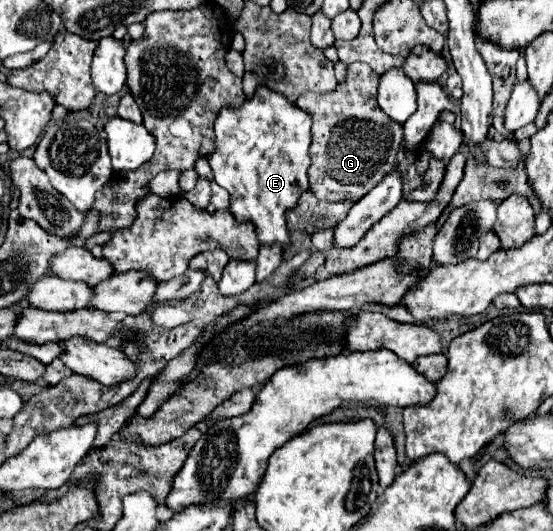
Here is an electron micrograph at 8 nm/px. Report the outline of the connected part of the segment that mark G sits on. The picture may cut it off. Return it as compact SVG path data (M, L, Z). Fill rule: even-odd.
M355 62L347 66L347 76L337 84L333 92L317 94L303 92L297 100L301 110L307 110L313 116L313 142L311 142L311 166L309 166L309 188L321 200L359 200L381 180L385 172L401 168L407 178L411 166L411 190L419 186L421 174L429 164L429 154L423 146L415 154L403 150L403 126L395 120L389 120L377 104L379 74L369 68L369 64ZM417 160L421 160L417 164ZM415 166L421 170L413 174Z

